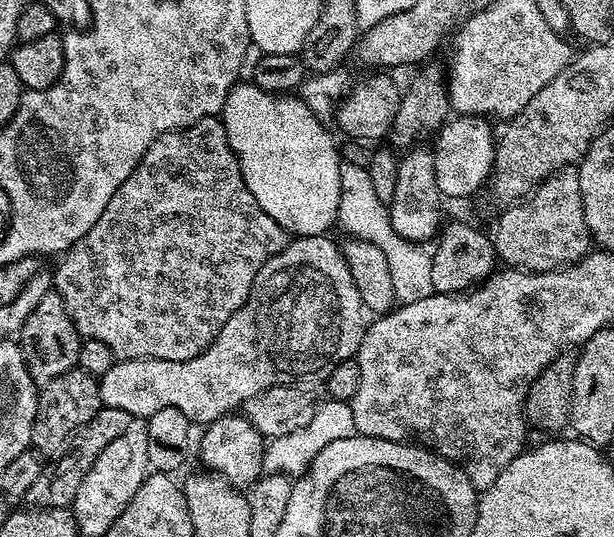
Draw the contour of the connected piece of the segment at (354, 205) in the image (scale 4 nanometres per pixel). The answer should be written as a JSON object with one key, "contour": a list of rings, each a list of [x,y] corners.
{"contour":[[[342,164],[339,185],[341,190],[337,219],[340,228],[345,228],[350,238],[366,240],[367,243],[373,243],[383,251],[387,257],[388,268],[391,270],[394,295],[398,302],[427,299],[434,293],[431,283],[432,252],[424,244],[403,239],[403,235],[399,235],[395,227],[391,227],[389,210],[381,202],[379,195],[375,195],[375,186],[371,183],[369,170]]]}

